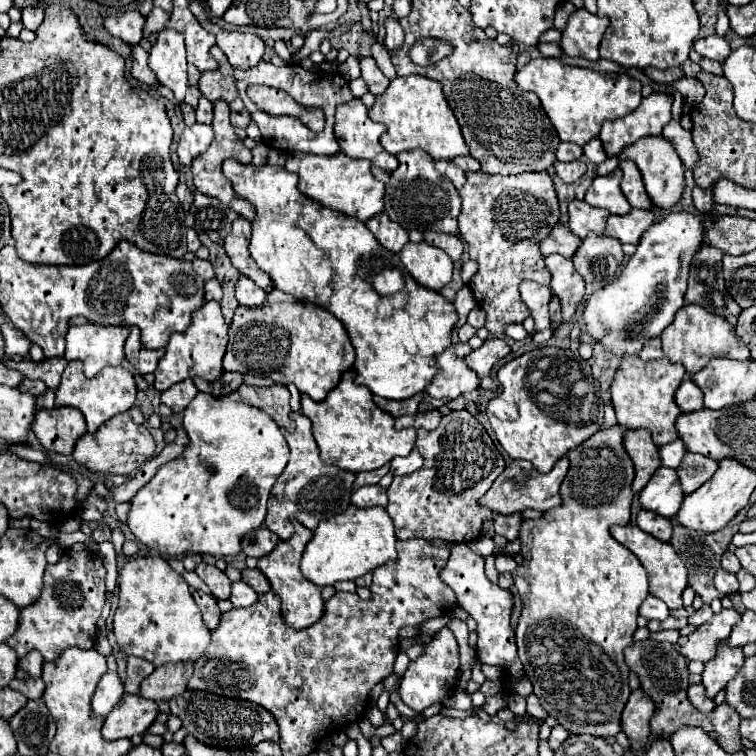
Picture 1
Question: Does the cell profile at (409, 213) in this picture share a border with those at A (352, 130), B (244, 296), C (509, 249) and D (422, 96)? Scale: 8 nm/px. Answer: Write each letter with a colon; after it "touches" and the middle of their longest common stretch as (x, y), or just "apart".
A: touches (398, 164)
B: apart
C: touches (460, 210)
D: touches (419, 149)

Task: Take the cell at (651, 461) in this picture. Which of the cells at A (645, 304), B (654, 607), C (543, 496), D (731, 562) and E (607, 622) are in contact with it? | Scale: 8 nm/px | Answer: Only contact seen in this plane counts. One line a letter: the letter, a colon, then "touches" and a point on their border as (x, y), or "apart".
A: apart
B: apart
C: apart
D: apart
E: touches (631, 462)

